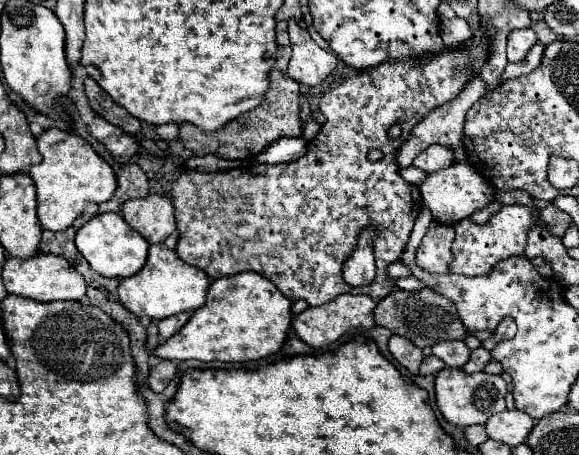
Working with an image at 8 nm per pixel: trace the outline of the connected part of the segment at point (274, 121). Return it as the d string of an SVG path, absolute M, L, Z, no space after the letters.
M281 47L275 65L269 73L269 89L263 95L263 101L255 109L241 113L237 119L229 121L217 131L209 133L193 123L181 123L179 139L183 141L183 145L191 149L195 155L217 153L223 159L251 159L263 153L279 137L300 137L303 129L299 117L299 83L287 75L287 63L289 63L289 47Z

